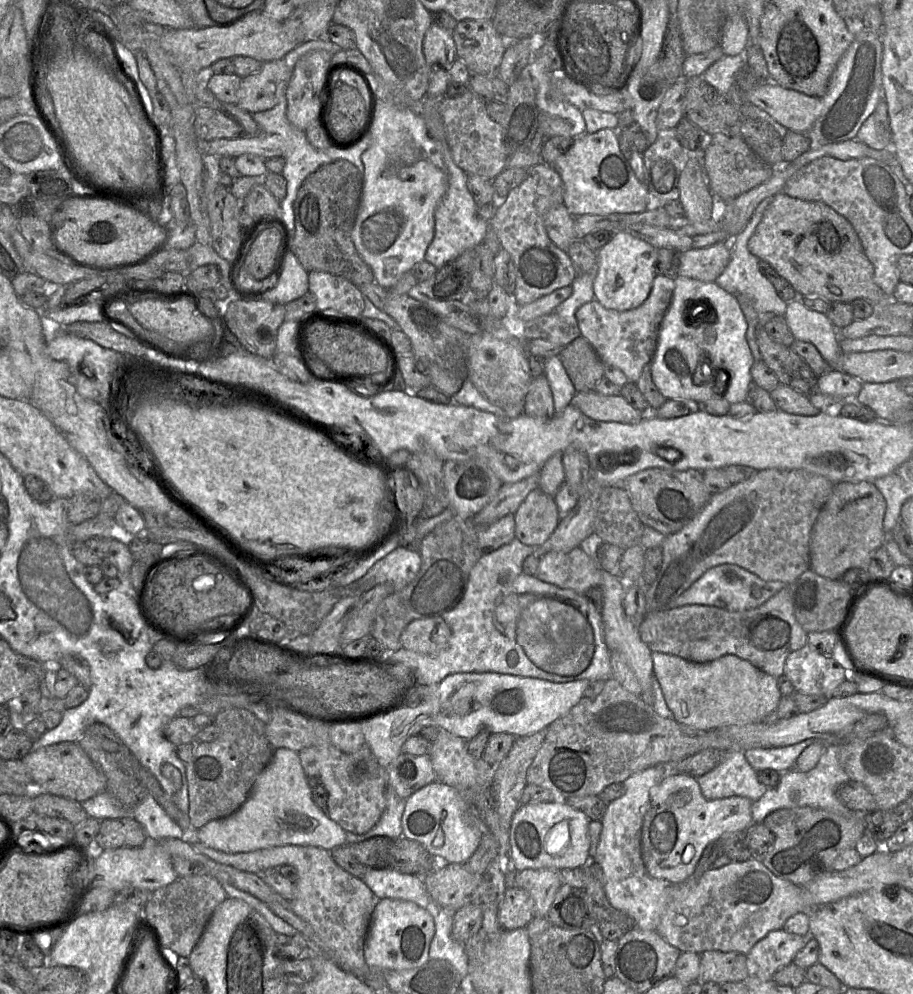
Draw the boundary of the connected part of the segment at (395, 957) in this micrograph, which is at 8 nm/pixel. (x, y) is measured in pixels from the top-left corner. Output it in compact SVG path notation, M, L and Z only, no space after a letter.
M382 898L371 915L364 943L364 956L370 968L405 970L429 959L429 946L435 933L432 916L414 902Z

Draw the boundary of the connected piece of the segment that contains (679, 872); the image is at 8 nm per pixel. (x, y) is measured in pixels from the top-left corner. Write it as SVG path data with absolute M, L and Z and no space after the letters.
M669 773L650 791L649 808L641 833L642 858L647 872L671 884L685 883L695 872L706 846L725 834L746 831L753 823L753 801L741 796L706 799L697 778Z

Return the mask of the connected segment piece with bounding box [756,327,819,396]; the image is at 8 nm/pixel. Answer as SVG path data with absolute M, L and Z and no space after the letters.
M765 329L756 332L761 360L777 376L780 384L809 396L817 391L819 376L792 348L772 340Z

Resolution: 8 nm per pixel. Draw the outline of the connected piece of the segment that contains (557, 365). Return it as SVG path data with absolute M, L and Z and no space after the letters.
M557 355L546 358L543 375L552 391L555 416L558 416L571 404L577 391Z

